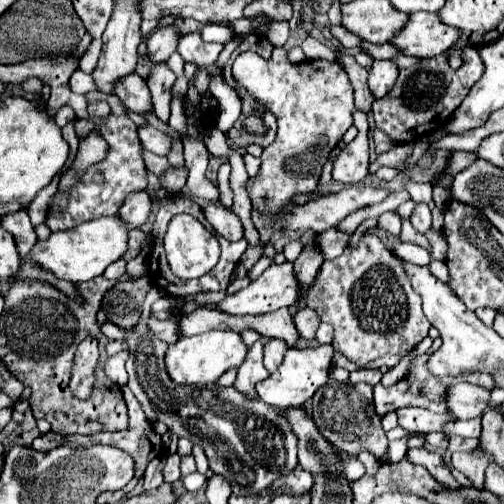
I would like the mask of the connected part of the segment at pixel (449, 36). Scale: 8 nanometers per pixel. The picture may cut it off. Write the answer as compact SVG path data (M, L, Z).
M412 13L408 23L394 35L390 45L400 49L400 53L410 57L436 57L444 53L456 39L460 31L440 23L436 13Z

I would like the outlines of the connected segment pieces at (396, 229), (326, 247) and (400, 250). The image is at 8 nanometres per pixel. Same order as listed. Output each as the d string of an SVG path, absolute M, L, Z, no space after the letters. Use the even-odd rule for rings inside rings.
M384 213L380 217L380 227L392 235L400 235L400 217L396 213Z
M328 229L328 231L322 231L318 237L316 237L316 247L318 251L322 253L324 259L334 259L338 257L344 247L348 245L348 235L346 233L340 233L336 229Z
M400 242L393 249L393 252L405 261L415 265L427 266L431 261L429 252L425 248L414 243Z

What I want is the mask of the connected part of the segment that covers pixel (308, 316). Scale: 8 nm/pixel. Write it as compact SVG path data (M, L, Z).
M302 307L302 309L298 309L296 315L294 315L294 323L296 323L296 329L298 329L300 337L312 341L314 335L316 335L316 329L318 329L318 325L320 325L320 319L316 317L316 313L314 313L312 309Z

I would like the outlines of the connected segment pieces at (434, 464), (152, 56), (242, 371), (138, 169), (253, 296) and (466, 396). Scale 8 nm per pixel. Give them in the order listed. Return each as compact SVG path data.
M420 447L420 449L410 449L410 451L408 451L408 459L410 459L412 463L418 463L418 465L426 467L428 473L430 473L438 483L444 483L444 487L448 487L448 489L460 487L460 485L456 483L456 479L452 477L450 469L446 467L446 463L444 463L444 459L442 459L440 453L426 451L426 449Z
M176 27L156 29L146 41L146 55L154 63L164 63L176 51L176 45L178 45L178 29Z
M260 340L256 341L248 350L248 355L244 359L244 363L238 368L236 383L234 387L242 393L246 393L250 399L256 397L254 385L256 381L266 379L270 373L264 369L263 364L263 348L264 345Z
M110 113L108 117L104 117L102 125L96 125L92 119L76 117L74 129L76 129L78 139L82 139L94 131L100 133L104 137L104 141L108 143L108 157L102 159L100 163L88 167L88 171L84 171L84 175L78 179L78 183L70 189L70 197L68 197L68 203L64 209L52 207L52 213L48 213L48 217L46 217L46 225L52 231L72 229L72 227L76 227L84 221L96 219L96 217L116 215L116 211L120 209L120 205L132 191L146 189L146 167L144 167L144 159L142 159L142 147L140 147L140 139L136 133L136 125L128 117Z
M272 263L248 287L226 295L220 303L216 303L216 309L230 315L260 315L280 307L292 307L298 295L300 289L294 279L292 263Z
M456 383L448 387L444 399L456 419L474 419L486 411L488 389L476 387L472 383Z

